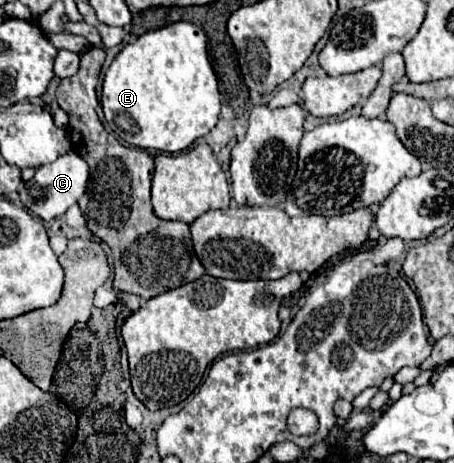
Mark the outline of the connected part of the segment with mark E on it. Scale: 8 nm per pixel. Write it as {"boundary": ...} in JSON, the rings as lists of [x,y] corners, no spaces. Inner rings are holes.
{"boundary":[[[177,21],[163,29],[147,31],[135,43],[125,45],[103,77],[101,107],[109,127],[123,141],[141,149],[177,153],[187,149],[195,139],[207,135],[219,119],[221,95],[217,77],[207,57],[207,37],[203,29],[189,21]]]}

